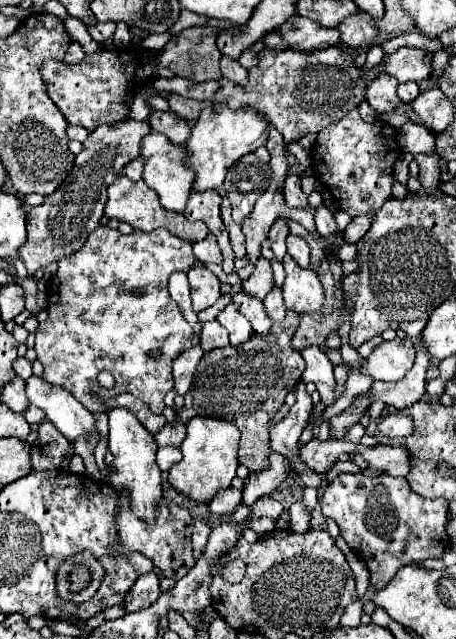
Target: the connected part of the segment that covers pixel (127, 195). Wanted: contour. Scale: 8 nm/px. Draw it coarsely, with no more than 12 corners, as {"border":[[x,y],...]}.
{"border":[[118,177],[104,215],[140,231],[164,227],[188,243],[208,227],[162,209],[142,179]]}

